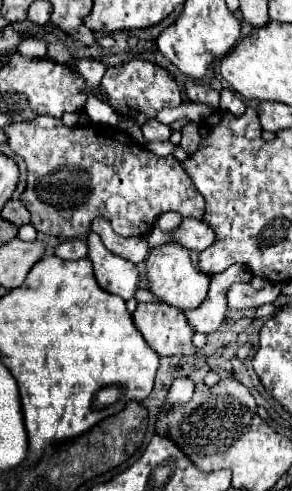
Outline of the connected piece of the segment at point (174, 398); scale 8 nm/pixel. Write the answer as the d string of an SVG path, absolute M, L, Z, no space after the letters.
M177 378L173 384L171 384L171 388L169 388L169 394L167 394L167 400L165 400L165 404L161 406L161 408L171 408L173 404L177 404L177 402L189 402L191 400L191 396L193 396L193 382L189 380L189 378Z

